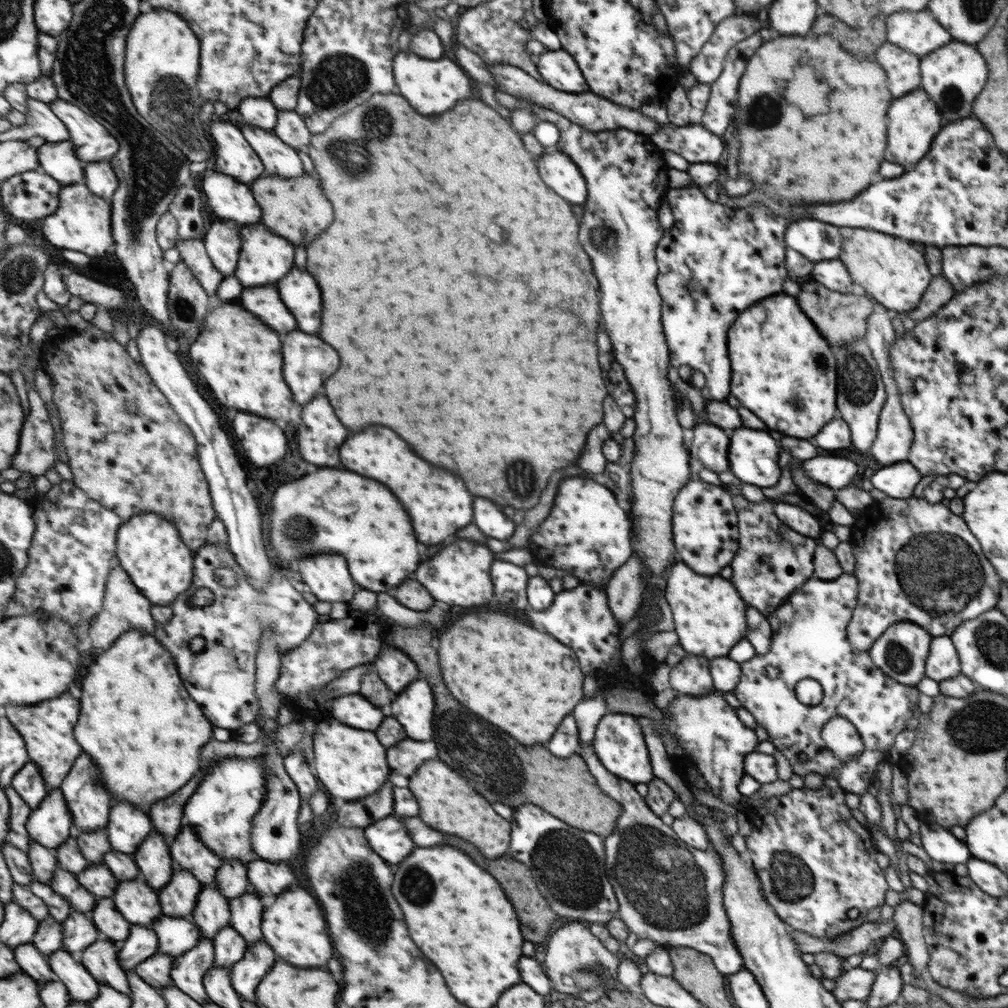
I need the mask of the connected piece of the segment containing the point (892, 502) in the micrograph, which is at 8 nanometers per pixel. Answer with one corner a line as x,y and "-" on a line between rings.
923,495
909,499
886,496
883,500
874,500
856,514
852,527
856,533
850,541
855,556
853,575
860,576
860,608
856,608
856,620
852,620
852,640
856,640
856,649
869,651
888,627
904,621
920,625
932,637
950,637
964,620
975,619
998,607
1001,578
982,554
966,522
952,514
943,503
931,504

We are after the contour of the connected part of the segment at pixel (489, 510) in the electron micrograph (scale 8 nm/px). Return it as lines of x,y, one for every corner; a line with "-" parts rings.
476,498
476,526
490,538
506,541
514,534
514,522
496,504
486,498

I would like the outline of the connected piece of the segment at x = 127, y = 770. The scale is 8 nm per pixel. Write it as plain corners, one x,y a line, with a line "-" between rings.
148,631
126,632
118,640
116,648
110,648
92,666
90,676
84,680
84,716
76,736
100,764
104,782
112,788
112,794
124,796
138,808
148,808
158,800
164,800
184,788
202,770
202,750
214,738
215,724
204,714
202,706
190,696
174,654

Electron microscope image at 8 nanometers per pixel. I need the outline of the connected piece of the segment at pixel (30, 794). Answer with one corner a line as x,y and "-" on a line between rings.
32,761
16,775
13,787
28,802
28,806
36,811
46,797
51,793
52,789
48,786
47,780
40,770
40,766

